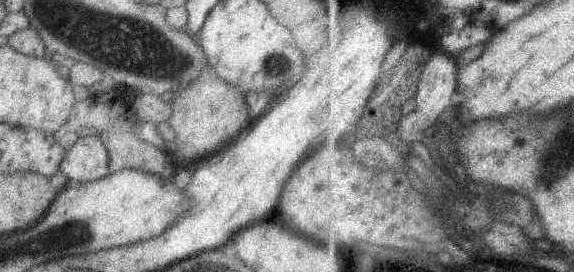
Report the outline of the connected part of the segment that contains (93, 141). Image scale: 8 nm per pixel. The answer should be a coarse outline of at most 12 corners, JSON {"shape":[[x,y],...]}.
{"shape":[[96,134],[64,150],[60,171],[76,183],[108,174],[109,156]]}

